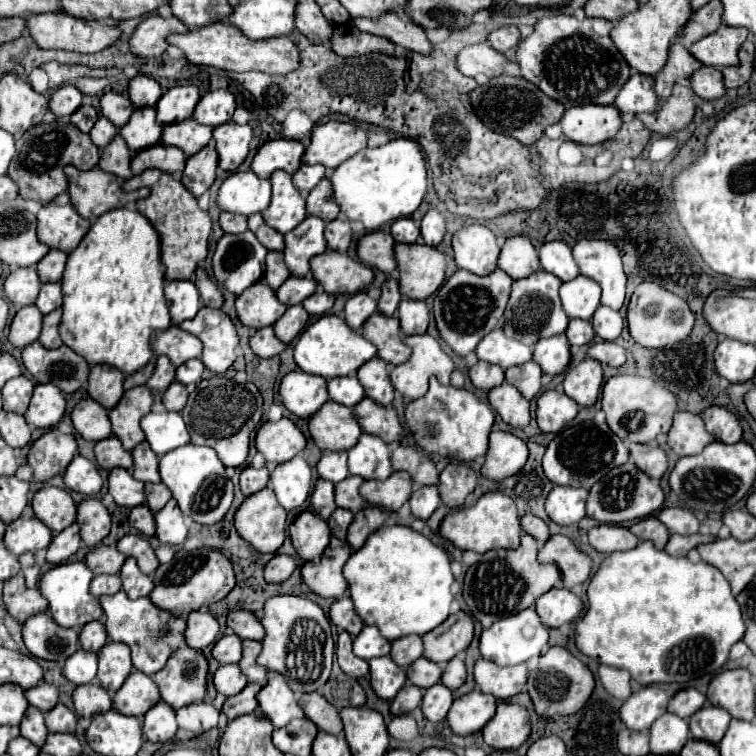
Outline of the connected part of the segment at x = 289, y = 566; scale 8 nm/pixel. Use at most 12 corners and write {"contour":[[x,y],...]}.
{"contour":[[274,555],[264,567],[268,583],[282,583],[296,565],[290,555]]}

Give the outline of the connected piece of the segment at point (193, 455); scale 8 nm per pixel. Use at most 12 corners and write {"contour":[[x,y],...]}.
{"contour":[[210,447],[160,457],[160,477],[180,511],[218,523],[232,481]]}

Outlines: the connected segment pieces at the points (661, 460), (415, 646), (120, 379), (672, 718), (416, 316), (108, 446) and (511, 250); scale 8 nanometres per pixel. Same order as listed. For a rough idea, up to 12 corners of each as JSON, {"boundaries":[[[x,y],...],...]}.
{"boundaries":[[[630,445],[630,459],[652,479],[668,469],[658,445]],[[420,635],[392,641],[390,659],[408,667],[424,653]],[[94,365],[88,395],[112,409],[124,389],[124,375]],[[666,713],[650,727],[650,753],[678,755],[688,721]],[[402,299],[400,327],[404,335],[426,333],[424,301]],[[118,437],[98,441],[94,455],[102,469],[130,469],[132,455]],[[510,237],[498,267],[524,279],[540,267],[538,251],[526,237]]]}

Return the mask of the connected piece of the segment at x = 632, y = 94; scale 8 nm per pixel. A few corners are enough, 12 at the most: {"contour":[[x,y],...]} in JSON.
{"contour":[[634,71],[614,105],[622,113],[656,113],[654,77]]}

